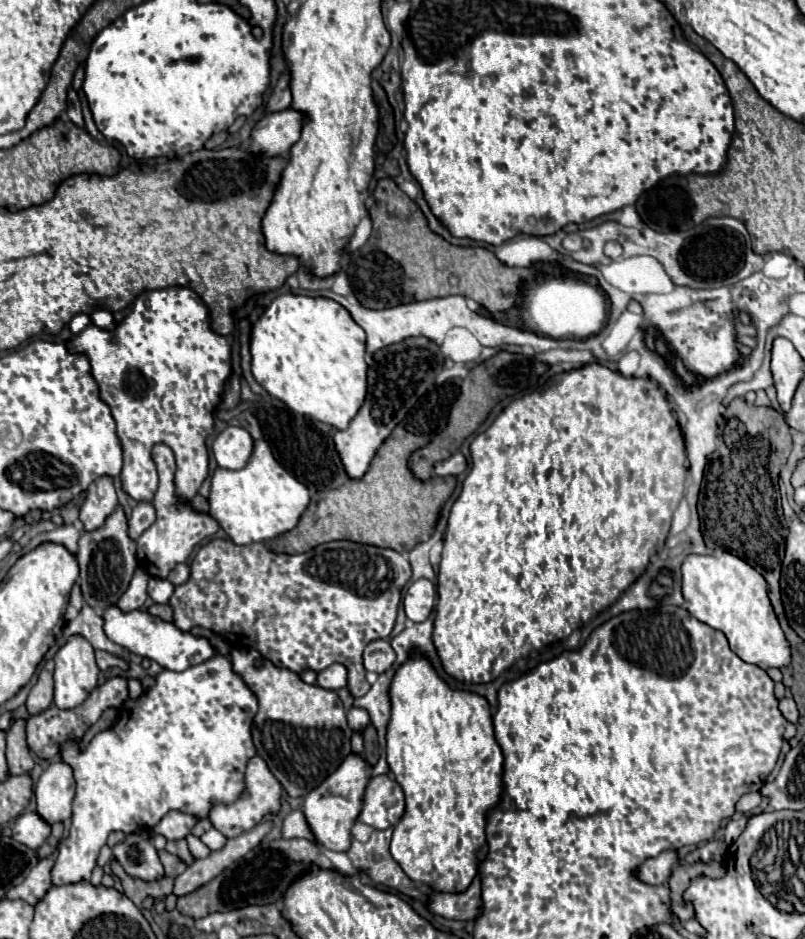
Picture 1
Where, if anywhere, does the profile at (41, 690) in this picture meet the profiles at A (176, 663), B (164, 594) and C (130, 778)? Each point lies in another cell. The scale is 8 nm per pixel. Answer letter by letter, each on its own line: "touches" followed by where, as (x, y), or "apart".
A: apart
B: apart
C: apart

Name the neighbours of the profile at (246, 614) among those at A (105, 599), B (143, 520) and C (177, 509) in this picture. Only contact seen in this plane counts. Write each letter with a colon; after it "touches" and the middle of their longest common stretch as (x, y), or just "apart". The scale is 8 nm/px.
A: apart
B: apart
C: touches (198, 547)

